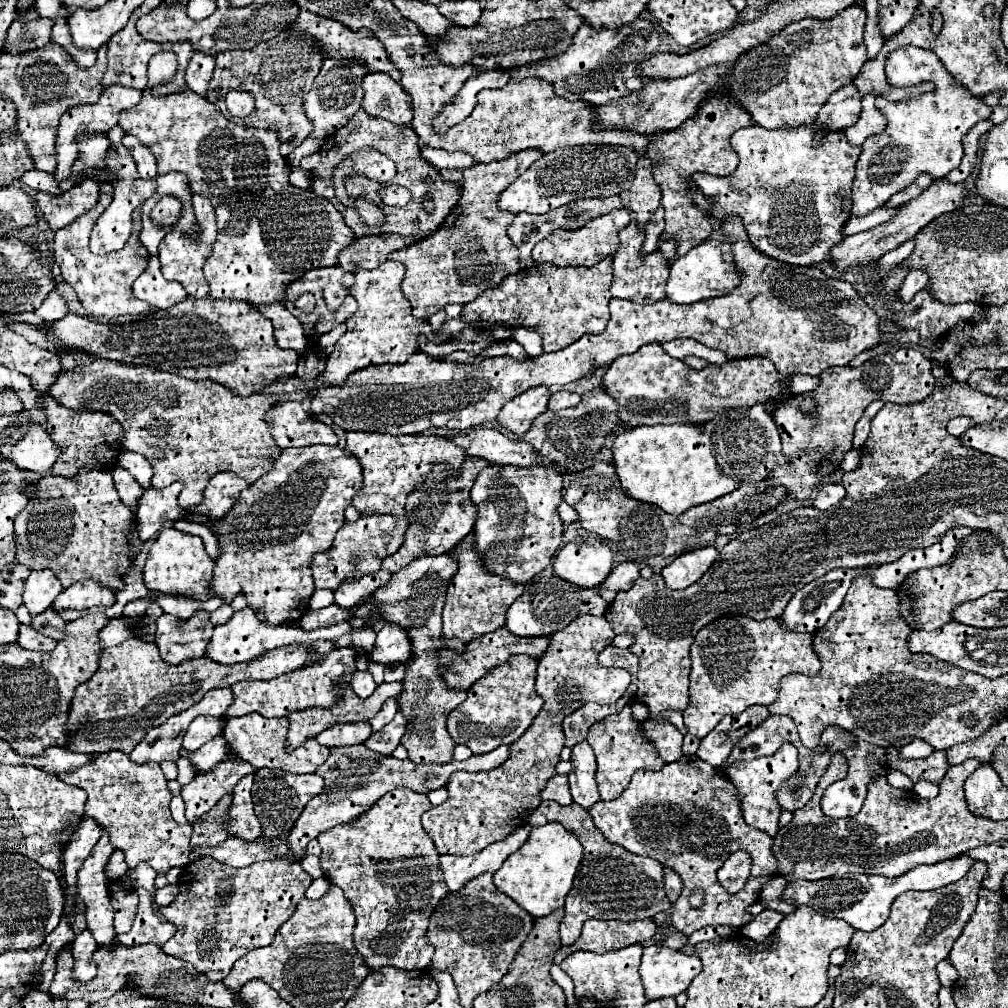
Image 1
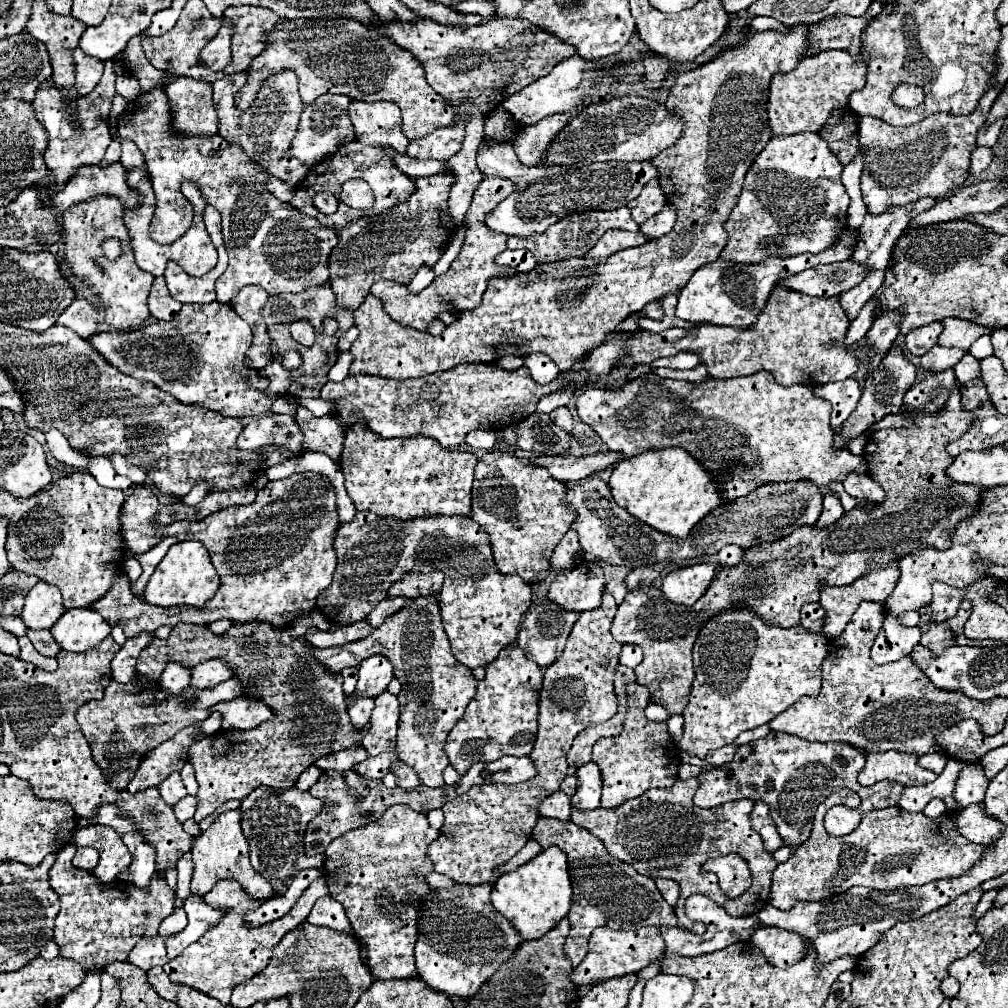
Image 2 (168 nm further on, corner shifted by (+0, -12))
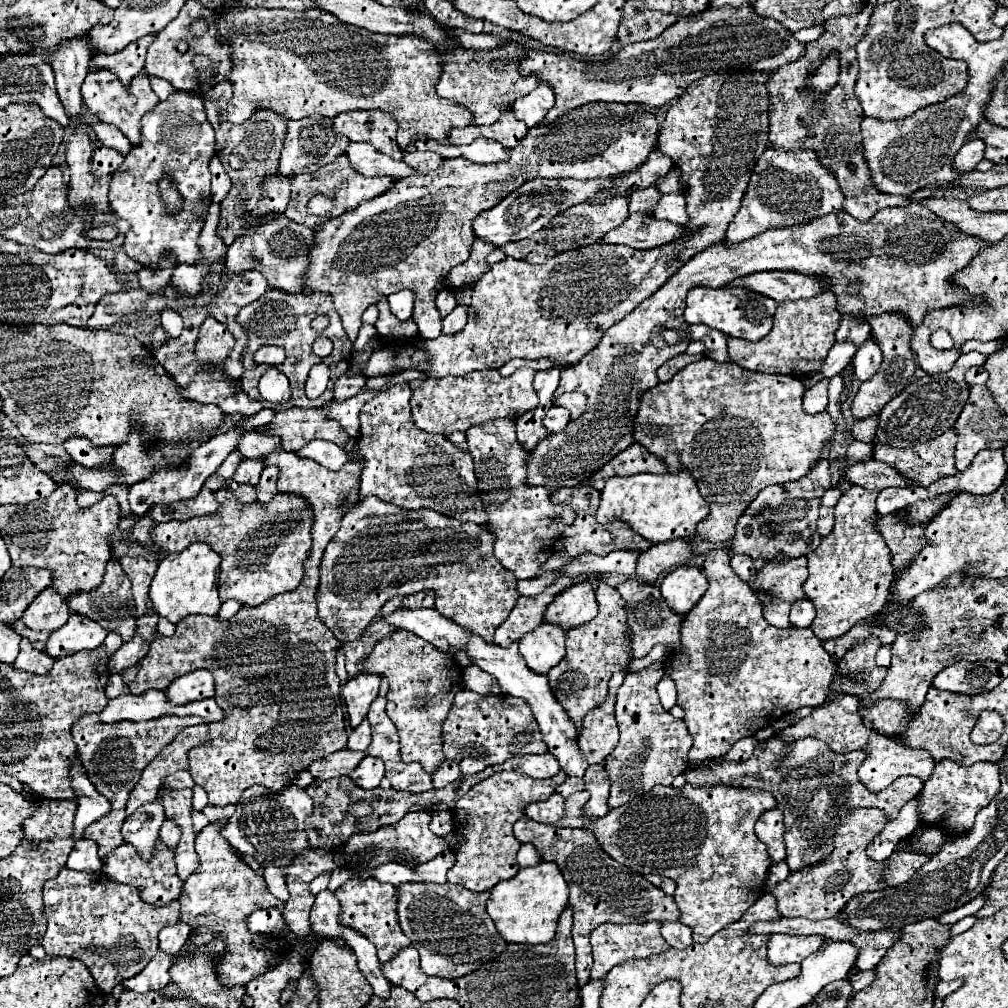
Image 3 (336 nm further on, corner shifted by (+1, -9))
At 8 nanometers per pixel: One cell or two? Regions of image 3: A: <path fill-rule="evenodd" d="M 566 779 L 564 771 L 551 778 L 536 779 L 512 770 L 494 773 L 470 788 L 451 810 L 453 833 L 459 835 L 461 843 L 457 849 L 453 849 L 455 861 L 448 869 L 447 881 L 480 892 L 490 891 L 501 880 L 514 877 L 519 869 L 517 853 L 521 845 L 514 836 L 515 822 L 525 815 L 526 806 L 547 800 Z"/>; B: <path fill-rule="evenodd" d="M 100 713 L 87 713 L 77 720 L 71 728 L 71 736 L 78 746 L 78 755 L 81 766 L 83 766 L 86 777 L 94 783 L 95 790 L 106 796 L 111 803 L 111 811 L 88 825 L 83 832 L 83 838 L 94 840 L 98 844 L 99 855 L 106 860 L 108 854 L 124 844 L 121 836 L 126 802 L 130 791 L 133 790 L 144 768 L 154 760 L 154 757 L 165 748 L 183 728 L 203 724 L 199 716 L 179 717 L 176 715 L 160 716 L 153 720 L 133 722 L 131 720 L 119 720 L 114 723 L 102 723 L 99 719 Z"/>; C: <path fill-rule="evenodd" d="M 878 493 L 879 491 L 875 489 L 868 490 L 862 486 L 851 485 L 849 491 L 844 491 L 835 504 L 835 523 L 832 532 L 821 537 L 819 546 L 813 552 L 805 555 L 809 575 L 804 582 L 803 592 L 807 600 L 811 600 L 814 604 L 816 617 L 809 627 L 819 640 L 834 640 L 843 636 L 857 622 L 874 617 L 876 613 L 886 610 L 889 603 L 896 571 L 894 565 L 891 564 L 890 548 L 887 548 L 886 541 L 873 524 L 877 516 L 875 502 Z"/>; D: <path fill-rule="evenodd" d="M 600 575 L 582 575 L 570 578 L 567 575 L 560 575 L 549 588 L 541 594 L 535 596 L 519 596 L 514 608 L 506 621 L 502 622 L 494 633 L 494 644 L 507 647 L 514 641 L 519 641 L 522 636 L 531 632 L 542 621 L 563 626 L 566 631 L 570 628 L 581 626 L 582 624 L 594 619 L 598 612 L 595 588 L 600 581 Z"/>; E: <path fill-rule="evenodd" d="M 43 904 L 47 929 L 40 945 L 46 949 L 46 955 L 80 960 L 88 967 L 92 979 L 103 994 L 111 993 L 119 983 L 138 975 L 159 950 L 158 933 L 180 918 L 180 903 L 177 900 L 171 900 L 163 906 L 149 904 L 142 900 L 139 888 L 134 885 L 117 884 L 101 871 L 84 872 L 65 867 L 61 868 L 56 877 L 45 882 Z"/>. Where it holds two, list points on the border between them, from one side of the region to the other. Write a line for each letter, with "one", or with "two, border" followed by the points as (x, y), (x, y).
A: one
B: one
C: one
D: two, border (594, 588), (588, 581), (575, 582), (567, 586), (545, 608), (544, 620)
E: one

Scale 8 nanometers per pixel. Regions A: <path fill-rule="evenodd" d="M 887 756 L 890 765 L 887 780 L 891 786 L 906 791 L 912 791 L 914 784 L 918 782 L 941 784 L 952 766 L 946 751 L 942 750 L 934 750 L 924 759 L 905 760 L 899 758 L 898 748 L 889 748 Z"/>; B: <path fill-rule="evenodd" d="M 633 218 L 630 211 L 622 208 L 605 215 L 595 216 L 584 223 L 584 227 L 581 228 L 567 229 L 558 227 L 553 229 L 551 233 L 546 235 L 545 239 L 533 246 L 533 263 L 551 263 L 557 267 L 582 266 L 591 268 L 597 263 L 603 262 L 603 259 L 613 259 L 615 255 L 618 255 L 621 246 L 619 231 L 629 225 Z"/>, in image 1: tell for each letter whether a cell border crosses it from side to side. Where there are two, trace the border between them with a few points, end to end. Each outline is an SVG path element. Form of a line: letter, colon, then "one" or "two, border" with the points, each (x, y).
A: two, border (890, 770), (900, 770), (913, 784)
B: one

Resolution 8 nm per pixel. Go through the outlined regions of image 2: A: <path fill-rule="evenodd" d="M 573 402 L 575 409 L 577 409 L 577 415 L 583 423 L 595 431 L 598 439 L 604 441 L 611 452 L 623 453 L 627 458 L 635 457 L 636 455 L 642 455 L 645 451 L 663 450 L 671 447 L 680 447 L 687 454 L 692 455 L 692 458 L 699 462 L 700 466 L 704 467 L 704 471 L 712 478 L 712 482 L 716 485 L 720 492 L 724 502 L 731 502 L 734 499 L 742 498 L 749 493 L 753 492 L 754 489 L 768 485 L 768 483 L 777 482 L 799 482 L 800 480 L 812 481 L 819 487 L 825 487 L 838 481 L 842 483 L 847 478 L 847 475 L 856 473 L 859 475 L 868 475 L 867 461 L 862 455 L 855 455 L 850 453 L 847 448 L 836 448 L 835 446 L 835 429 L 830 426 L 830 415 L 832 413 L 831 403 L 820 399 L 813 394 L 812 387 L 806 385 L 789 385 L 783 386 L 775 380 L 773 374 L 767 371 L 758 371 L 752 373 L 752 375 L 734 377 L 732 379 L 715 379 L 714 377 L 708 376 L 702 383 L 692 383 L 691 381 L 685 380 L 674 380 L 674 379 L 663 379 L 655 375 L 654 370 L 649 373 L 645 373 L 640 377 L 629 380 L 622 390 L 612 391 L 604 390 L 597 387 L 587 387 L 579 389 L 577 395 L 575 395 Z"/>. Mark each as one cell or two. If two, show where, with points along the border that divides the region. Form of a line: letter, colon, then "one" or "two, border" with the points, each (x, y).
A: one

